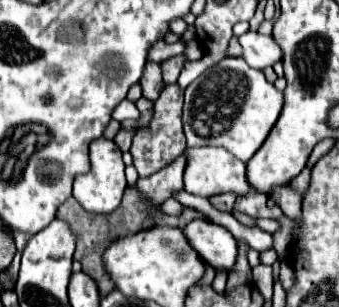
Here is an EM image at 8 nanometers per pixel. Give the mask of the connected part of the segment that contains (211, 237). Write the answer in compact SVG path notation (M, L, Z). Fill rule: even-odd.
M193 220L183 228L191 246L215 270L231 272L237 260L237 240L233 234L207 220Z

